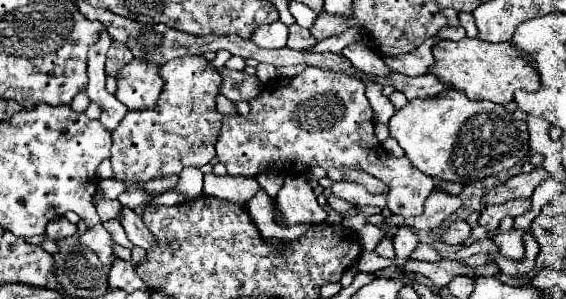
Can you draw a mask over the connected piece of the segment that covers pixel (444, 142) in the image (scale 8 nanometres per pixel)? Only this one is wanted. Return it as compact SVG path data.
M445 90L433 98L409 100L389 120L389 136L399 142L407 158L425 174L439 180L471 182L495 176L523 160L529 152L525 122L519 122L501 104L469 100L459 90Z

